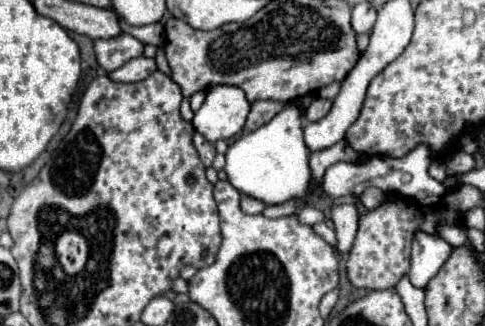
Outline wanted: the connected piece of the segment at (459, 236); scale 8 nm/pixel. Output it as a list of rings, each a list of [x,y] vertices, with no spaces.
[[[437,222],[435,232],[437,232],[443,240],[447,240],[453,248],[463,246],[463,244],[467,242],[467,234],[465,234],[465,230],[463,230],[461,226],[449,226],[449,224],[445,224],[445,222]]]

